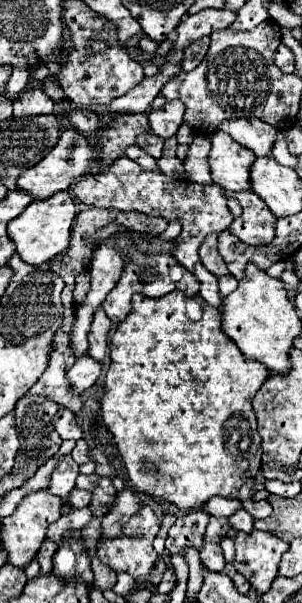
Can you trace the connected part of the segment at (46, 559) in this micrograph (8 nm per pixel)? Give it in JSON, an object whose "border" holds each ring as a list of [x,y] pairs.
{"border":[[[46,539],[46,541],[42,543],[42,547],[40,547],[38,555],[36,555],[36,559],[38,559],[40,567],[42,567],[42,575],[50,575],[50,573],[52,573],[52,557],[54,557],[56,549],[58,549],[58,547],[56,547],[50,539]]]}

